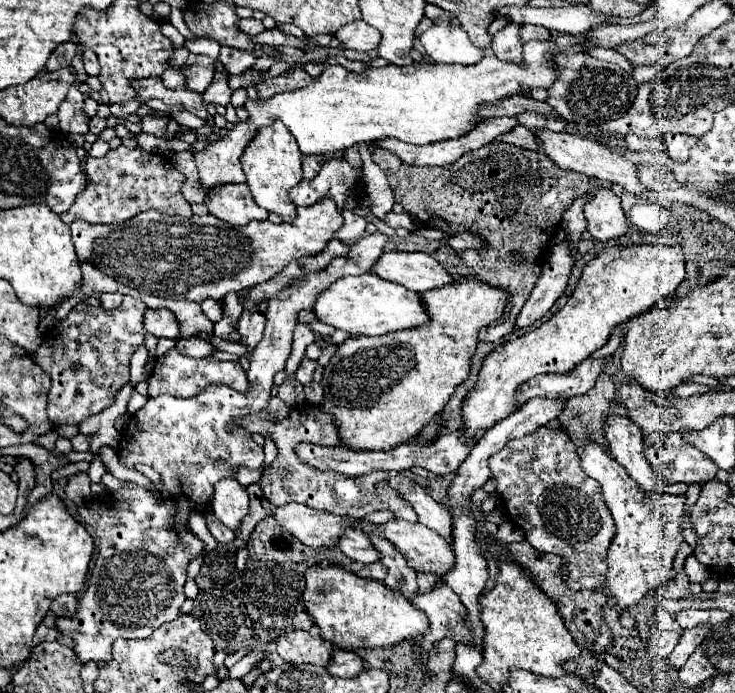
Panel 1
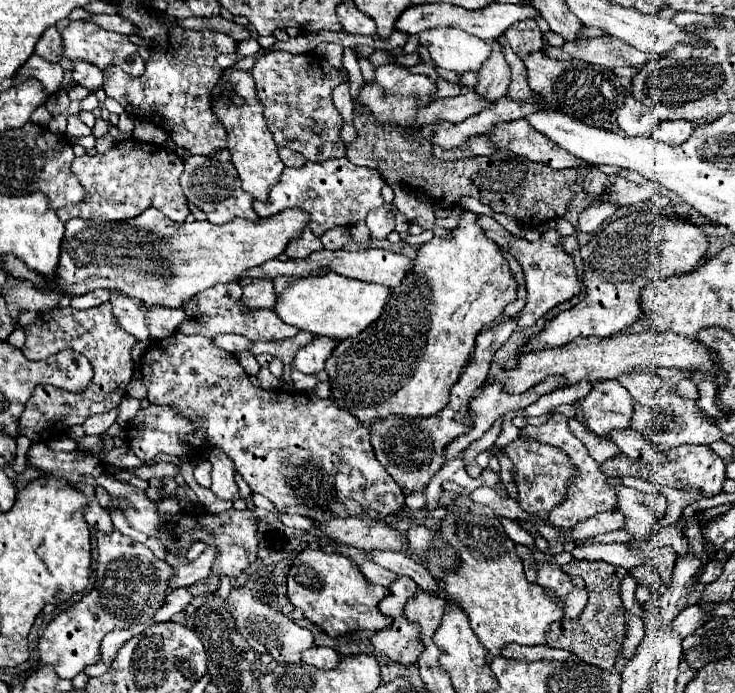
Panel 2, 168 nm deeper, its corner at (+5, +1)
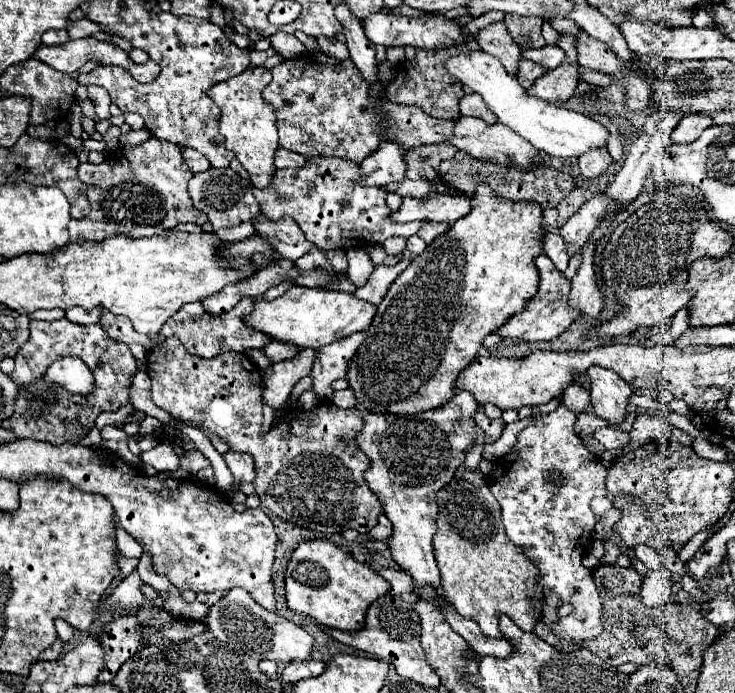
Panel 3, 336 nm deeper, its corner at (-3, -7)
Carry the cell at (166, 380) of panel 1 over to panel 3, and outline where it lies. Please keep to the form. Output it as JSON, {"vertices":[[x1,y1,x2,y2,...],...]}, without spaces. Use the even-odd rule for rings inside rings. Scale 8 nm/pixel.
{"vertices":[[167,338,161,344,153,346,147,356,147,374,151,378,151,400,169,412,177,420,191,420,207,428,209,432,221,436,231,450,247,452,255,458,255,492,261,498,261,506,269,508,281,520,293,522,301,528,313,530,323,536,331,536,343,530,357,530,359,534,367,534,375,524,381,510,379,498,369,490,365,482,365,470,369,468,369,460,363,454,351,456,349,450,353,446,353,436,363,428,363,412,359,408,343,410,335,406,331,400,321,400,313,410,287,408,273,424,267,434,261,434,263,422,263,404,261,404,261,386,263,378,257,366,245,356,237,352,221,352,215,358,201,358,185,352,185,346,177,338]]}

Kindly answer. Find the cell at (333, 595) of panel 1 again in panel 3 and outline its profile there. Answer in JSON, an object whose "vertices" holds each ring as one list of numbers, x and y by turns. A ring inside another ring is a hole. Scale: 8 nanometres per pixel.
{"vertices":[[329,540,301,542,293,550,285,570,285,598,289,610,305,614,317,624,337,630,359,630,365,624,365,612,369,604,387,592,387,580]]}

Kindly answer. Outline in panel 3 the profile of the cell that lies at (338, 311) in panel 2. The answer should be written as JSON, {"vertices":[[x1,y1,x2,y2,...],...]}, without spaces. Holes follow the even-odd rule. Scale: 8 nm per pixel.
{"vertices":[[291,286,283,296,275,300,255,300,253,312,245,316,245,324,259,328,259,332,267,332,279,342,289,342,299,348,321,348,339,338,351,336,369,328,375,316,375,306,363,300,357,300,353,294,329,292,319,288]]}

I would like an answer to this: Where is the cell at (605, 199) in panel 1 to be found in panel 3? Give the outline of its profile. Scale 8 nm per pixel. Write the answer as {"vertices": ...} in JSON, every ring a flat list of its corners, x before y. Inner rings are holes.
{"vertices":[[591,148,589,152,579,156,579,170,587,178,597,178,601,172,609,170,613,164,607,148]]}

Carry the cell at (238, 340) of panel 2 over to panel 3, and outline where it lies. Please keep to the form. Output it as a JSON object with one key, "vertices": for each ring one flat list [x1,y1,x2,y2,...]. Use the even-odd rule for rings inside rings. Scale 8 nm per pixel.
{"vertices":[[271,340,265,348,263,348,263,354,271,360,271,362,281,362,281,360,291,360,297,356,297,348,295,346,289,346,289,344,283,344,283,342,277,342,277,340]]}

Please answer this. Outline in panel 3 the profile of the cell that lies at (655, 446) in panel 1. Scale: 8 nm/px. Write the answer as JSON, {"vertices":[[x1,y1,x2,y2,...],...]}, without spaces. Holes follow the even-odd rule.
{"vertices":[[599,428,593,432,593,438,601,442,605,448,623,448,629,444,629,434,617,430,617,428]]}

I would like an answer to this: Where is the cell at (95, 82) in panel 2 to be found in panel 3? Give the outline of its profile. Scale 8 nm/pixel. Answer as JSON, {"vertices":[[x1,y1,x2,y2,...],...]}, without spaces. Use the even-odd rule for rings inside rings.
{"vertices":[[89,86,89,100,95,104,95,114,99,120,109,120,111,114,109,114,109,106,111,106,111,100,109,100,109,94,101,88,101,86]]}

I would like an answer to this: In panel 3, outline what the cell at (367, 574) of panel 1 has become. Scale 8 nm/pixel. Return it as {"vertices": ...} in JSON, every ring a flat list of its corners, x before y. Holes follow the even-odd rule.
{"vertices":[[381,568,379,574,391,584,391,594,397,596,397,594,403,594,403,592,409,592,413,588,413,582,411,582,411,576,403,570,389,570,389,568]]}

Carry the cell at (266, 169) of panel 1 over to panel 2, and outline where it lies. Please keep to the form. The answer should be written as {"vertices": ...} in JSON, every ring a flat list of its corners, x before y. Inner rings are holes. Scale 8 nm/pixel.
{"vertices":[[233,72,229,76,229,80,225,82,225,88,227,90,233,88,239,96,245,98,245,104,241,108,237,108,233,104,225,104,221,100,221,96,219,96,217,104,213,106,213,112,219,116,219,120,223,122,225,130,227,130,227,148,231,152,231,162,235,164,235,168,239,172,245,192,249,192,257,200,267,200,273,184,277,184,277,180,281,180,281,172,283,172,285,164,281,162,279,152,277,152,279,146,267,128,267,120,263,116,261,102,257,100,257,90,255,90,251,72]]}

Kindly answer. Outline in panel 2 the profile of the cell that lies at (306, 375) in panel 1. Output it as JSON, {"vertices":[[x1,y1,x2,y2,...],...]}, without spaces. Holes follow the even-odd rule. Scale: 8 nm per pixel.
{"vertices":[[317,338,313,344,303,346,297,350,293,358,293,368,303,372,303,374,317,374,325,368,325,360,329,352,335,348,337,342,329,338]]}

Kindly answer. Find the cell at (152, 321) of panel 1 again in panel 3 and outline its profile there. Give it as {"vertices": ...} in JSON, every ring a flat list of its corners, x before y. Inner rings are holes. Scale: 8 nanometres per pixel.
{"vertices":[[103,310,101,318,99,318,99,326,105,328,105,332,109,334,111,340,117,340,121,344,141,344,141,346,145,346,145,350,153,348,153,342,149,340,149,336,135,332,131,320,127,320,125,316,115,316,115,314]]}

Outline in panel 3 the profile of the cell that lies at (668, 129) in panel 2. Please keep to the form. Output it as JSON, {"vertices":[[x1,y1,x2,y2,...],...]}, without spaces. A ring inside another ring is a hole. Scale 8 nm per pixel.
{"vertices":[[689,114,685,116,679,126,673,130,673,142,693,142,701,136,701,132,705,128,713,126,713,122,709,120,709,116,701,116,701,114]]}

